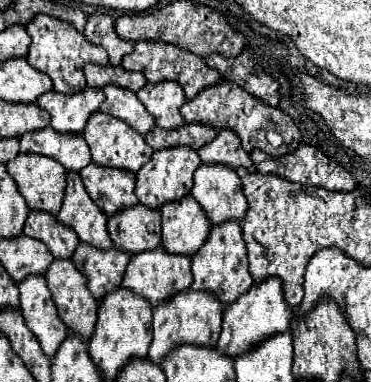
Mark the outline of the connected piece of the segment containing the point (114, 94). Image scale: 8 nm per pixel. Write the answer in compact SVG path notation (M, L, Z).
M106 85L104 95L106 99L100 105L102 113L128 121L128 125L142 135L150 131L150 127L154 125L154 117L146 113L146 107L142 107L142 101L138 101L134 91L120 89L120 85Z

